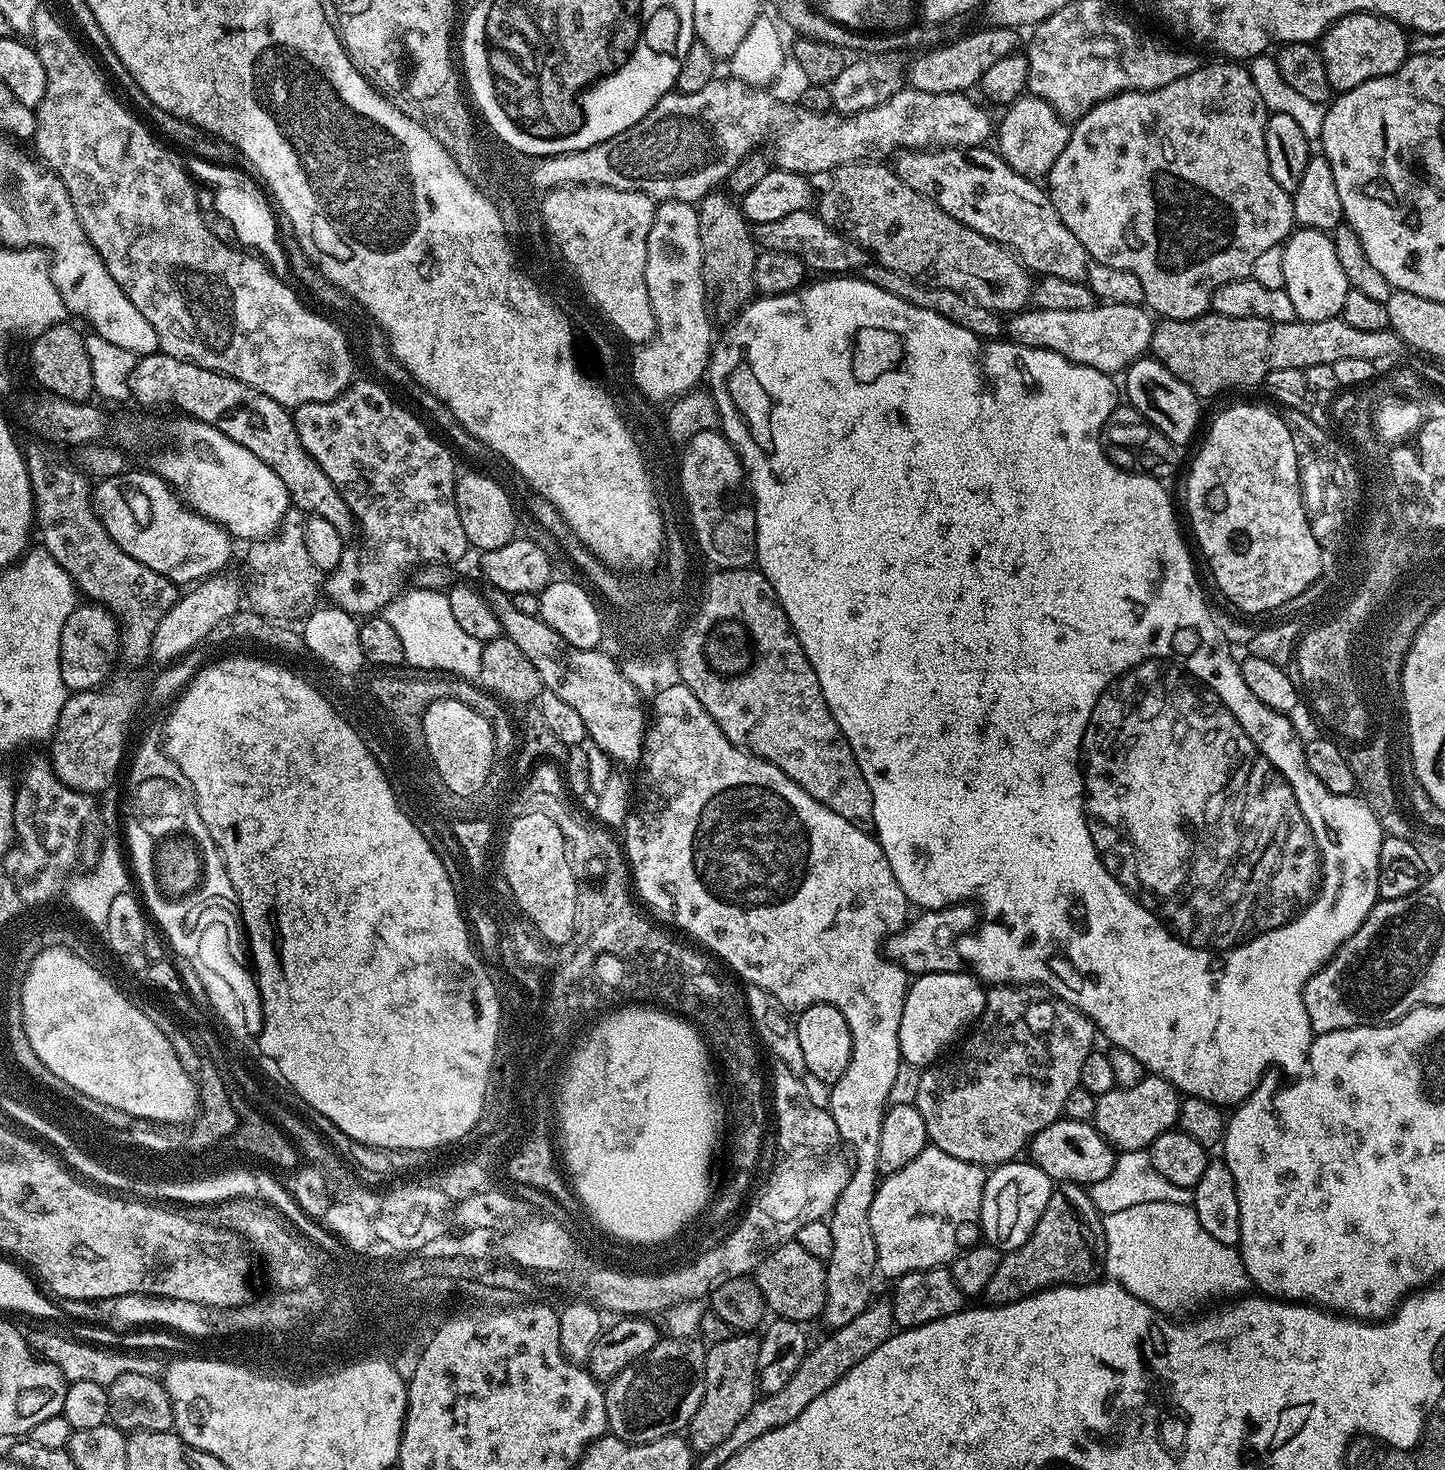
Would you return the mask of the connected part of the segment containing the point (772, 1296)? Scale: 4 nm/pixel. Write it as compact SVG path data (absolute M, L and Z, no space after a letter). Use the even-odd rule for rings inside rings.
M794 1242L780 1244L772 1252L760 1258L754 1279L762 1294L767 1311L781 1320L805 1322L821 1315L824 1311L826 1294L825 1261L814 1258L802 1246Z

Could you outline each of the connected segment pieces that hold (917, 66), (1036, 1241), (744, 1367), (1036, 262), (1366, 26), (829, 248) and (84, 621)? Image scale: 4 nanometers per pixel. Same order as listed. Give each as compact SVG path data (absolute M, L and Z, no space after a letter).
M991 26L981 32L972 32L969 36L960 36L957 40L949 39L939 47L921 51L909 68L906 68L907 87L914 90L926 90L926 94L950 94L951 92L967 93L968 88L975 89L980 79L1002 58L1017 51L1017 29L1007 26Z
M1060 1182L1053 1187L1028 1241L1001 1259L983 1295L989 1305L1013 1304L1045 1288L1065 1284L1091 1284L1105 1275L1104 1221L1088 1196L1088 1188Z
M733 1334L726 1338L726 1342L718 1342L705 1351L702 1402L686 1429L686 1439L692 1445L693 1453L714 1450L714 1446L720 1445L733 1432L734 1426L738 1426L746 1410L750 1410L752 1403L757 1400L756 1367L759 1349L759 1335Z
M936 146L931 150L900 150L894 156L894 171L910 190L918 190L958 222L1004 245L1033 273L1083 281L1088 274L1089 254L1066 230L1066 222L1054 210L1047 191L1041 185L1039 188L1035 179L1013 170L999 151L990 149Z
M1351 12L1329 26L1318 47L1326 62L1330 86L1341 93L1398 71L1410 55L1410 36L1390 18L1377 16L1375 12Z
M804 209L795 211L778 222L766 223L761 227L763 249L782 250L802 258L805 267L816 270L818 274L847 275L863 270L872 262L871 253L865 251L855 240L847 238L843 233L836 232L822 222L819 213Z
M80 602L63 617L60 635L62 682L69 693L90 692L105 683L122 656L120 625L115 616L95 602Z

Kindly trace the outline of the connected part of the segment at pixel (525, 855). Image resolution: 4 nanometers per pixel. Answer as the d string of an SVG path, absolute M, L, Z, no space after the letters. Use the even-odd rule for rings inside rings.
M544 810L520 820L512 833L506 836L502 853L502 871L506 879L512 881L512 887L520 902L530 914L531 921L549 938L550 944L568 944L574 934L574 906L576 879L572 873L572 864L568 861L568 848L562 838L562 830L554 826L552 818Z

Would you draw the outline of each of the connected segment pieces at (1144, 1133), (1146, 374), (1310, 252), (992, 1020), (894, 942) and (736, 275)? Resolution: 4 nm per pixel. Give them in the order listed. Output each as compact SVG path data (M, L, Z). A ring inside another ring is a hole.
M1145 1074L1138 1086L1112 1088L1096 1098L1094 1127L1113 1149L1120 1152L1147 1150L1162 1134L1173 1131L1180 1119L1181 1093L1160 1076Z
M1141 358L1128 365L1126 375L1122 380L1122 388L1128 391L1128 400L1136 407L1135 415L1143 418L1151 424L1156 431L1161 432L1169 442L1177 446L1188 444L1192 440L1192 435L1196 432L1196 427L1200 424L1200 404L1201 401L1166 366L1162 366L1155 358Z
M1297 227L1282 247L1284 289L1290 294L1290 302L1294 302L1297 317L1310 322L1337 319L1342 310L1342 302L1346 302L1349 287L1331 235L1313 228Z
M1039 984L989 987L984 997L984 1013L963 1043L920 1073L915 1105L918 1114L922 1114L922 1122L926 1122L931 1147L946 1150L946 1154L962 1158L962 1162L981 1166L1015 1161L1019 1157L1016 1155L1023 1148L1025 1151L1039 1132L1064 1116L1066 1098L1070 1090L1080 1087L1082 1062L1097 1047L1096 1040L1098 1029L1092 1017Z
M957 902L946 908L925 910L917 921L908 922L901 932L896 932L888 938L886 952L889 959L913 977L961 971L966 963L961 956L958 943L977 927L975 911L977 912L977 909L968 902Z
M725 191L708 192L698 202L698 232L702 243L702 278L705 299L713 317L722 324L729 323L739 315L755 295L753 286L754 262L757 243L750 234L751 227L744 219L741 207Z

